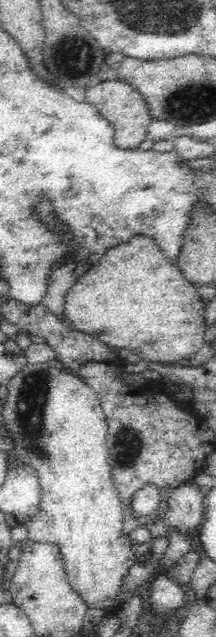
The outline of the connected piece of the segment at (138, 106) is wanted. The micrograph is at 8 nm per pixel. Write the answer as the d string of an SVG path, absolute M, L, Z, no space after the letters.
M102 80L97 86L92 86L86 89L85 101L94 105L97 111L113 124L114 129L114 144L118 148L134 149L140 146L140 143L145 140L147 128L153 120L150 116L150 111L146 100L141 92L138 92L133 85L123 81L106 81Z

